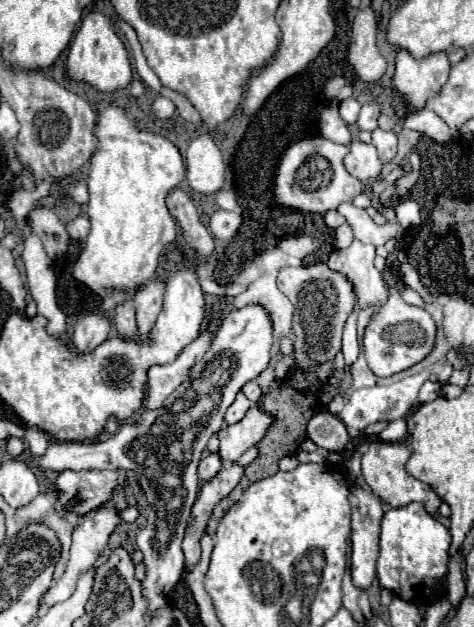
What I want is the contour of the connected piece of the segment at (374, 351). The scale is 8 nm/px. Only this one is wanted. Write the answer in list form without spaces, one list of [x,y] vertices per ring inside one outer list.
[[[395,287],[389,290],[388,297],[389,300],[371,318],[363,338],[363,354],[375,376],[391,376],[417,364],[431,352],[435,340],[435,324],[425,308],[405,304]]]

